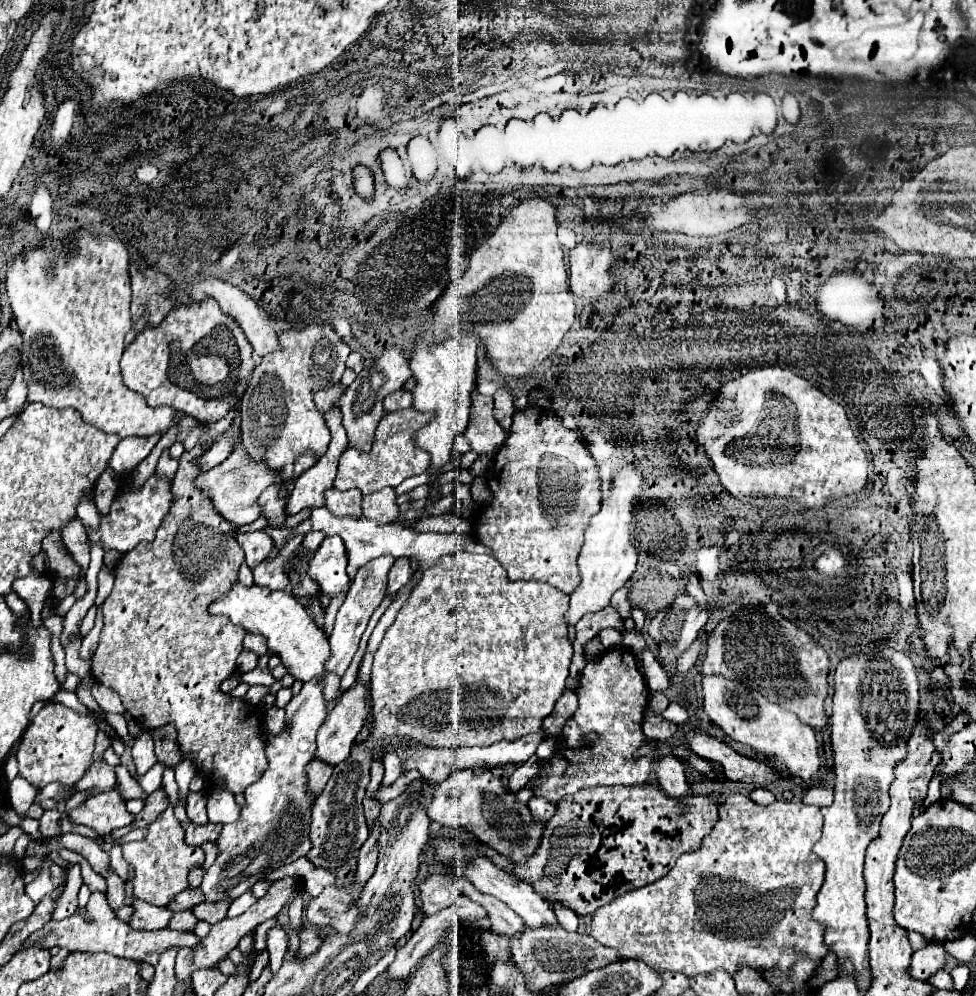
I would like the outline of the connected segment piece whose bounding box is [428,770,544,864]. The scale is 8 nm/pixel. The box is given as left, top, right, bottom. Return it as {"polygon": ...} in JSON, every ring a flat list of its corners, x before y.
{"polygon":[[470,770,452,772,442,784,434,790,434,800,428,806,428,816,432,822,448,828,466,828,478,840,494,848,498,854,508,856,514,864,522,864,530,852,536,852,538,840,544,828,532,824,530,810,526,804,516,802,514,792,502,786,500,778,490,772,474,776]]}

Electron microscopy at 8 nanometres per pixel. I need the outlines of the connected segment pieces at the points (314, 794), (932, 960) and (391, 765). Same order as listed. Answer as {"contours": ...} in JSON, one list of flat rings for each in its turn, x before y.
{"contours":[[[312,760,312,762,308,762,306,764,306,792,308,792,308,796,312,798,312,802,320,796,320,792,322,792,322,788,326,786,326,782,328,782,328,778,330,778,330,774,332,774,332,766,328,766,328,764,322,764,322,762,318,762,318,760]],[[928,944,922,950,916,950,912,954,912,964,910,964,910,974,918,980,926,980,930,974,936,974,944,970,944,946,942,944]],[[388,752,384,754,384,786,390,786,392,782,396,782,396,778,400,776,400,758,396,752]]]}

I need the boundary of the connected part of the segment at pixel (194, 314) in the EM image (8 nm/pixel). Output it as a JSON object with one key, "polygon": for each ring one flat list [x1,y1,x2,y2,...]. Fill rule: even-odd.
{"polygon":[[208,298,190,306,178,306,158,326,140,332,134,342,126,346,120,368,126,386,140,392,150,406,170,406,176,412,184,412,204,424,212,424,224,418,232,408,238,408,244,388,250,386,256,368,252,354,254,350,240,326,232,318,222,314,216,300]]}

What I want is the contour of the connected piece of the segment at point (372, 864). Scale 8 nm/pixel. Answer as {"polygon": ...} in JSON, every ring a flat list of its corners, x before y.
{"polygon":[[376,822,374,830,370,832,368,840,362,844,360,854,358,854,358,864,354,872,354,884,366,884,368,878,372,876,376,868,376,858,378,858,378,834,380,834,380,824]]}

